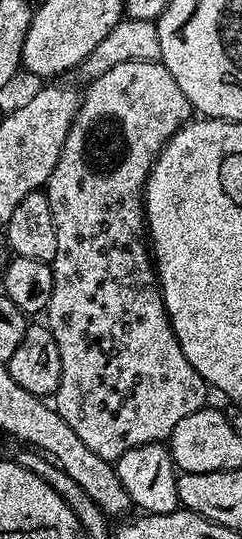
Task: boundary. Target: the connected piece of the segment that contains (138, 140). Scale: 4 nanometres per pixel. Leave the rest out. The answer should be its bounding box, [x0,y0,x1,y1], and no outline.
[44,61,208,460]

